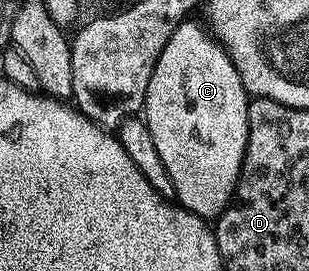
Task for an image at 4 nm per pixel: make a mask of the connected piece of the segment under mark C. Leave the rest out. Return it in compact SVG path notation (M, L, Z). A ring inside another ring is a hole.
M183 21L173 36L169 36L153 68L153 76L149 76L141 117L149 128L149 136L153 136L153 145L161 156L161 164L165 164L165 172L169 172L169 180L173 180L174 197L178 205L197 218L215 220L231 205L239 173L243 171L249 95L223 47L209 37L204 29L202 31L190 22Z

